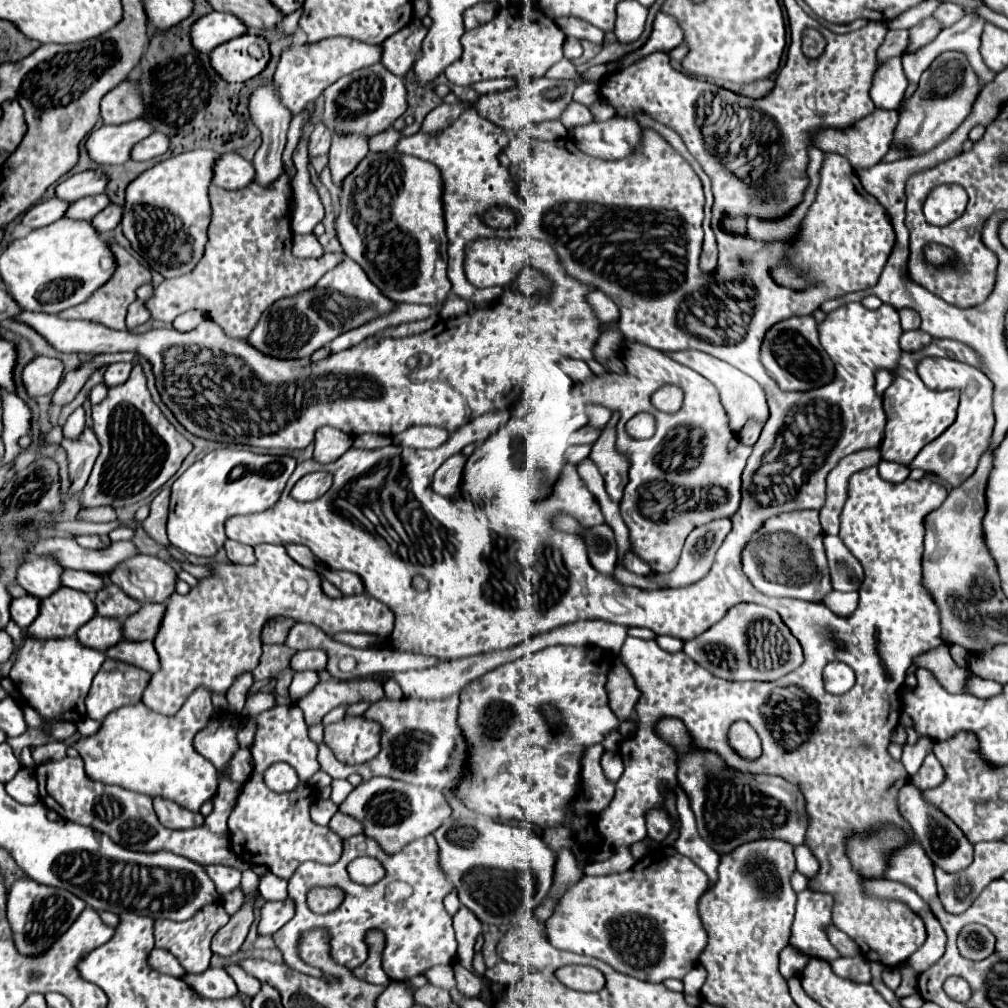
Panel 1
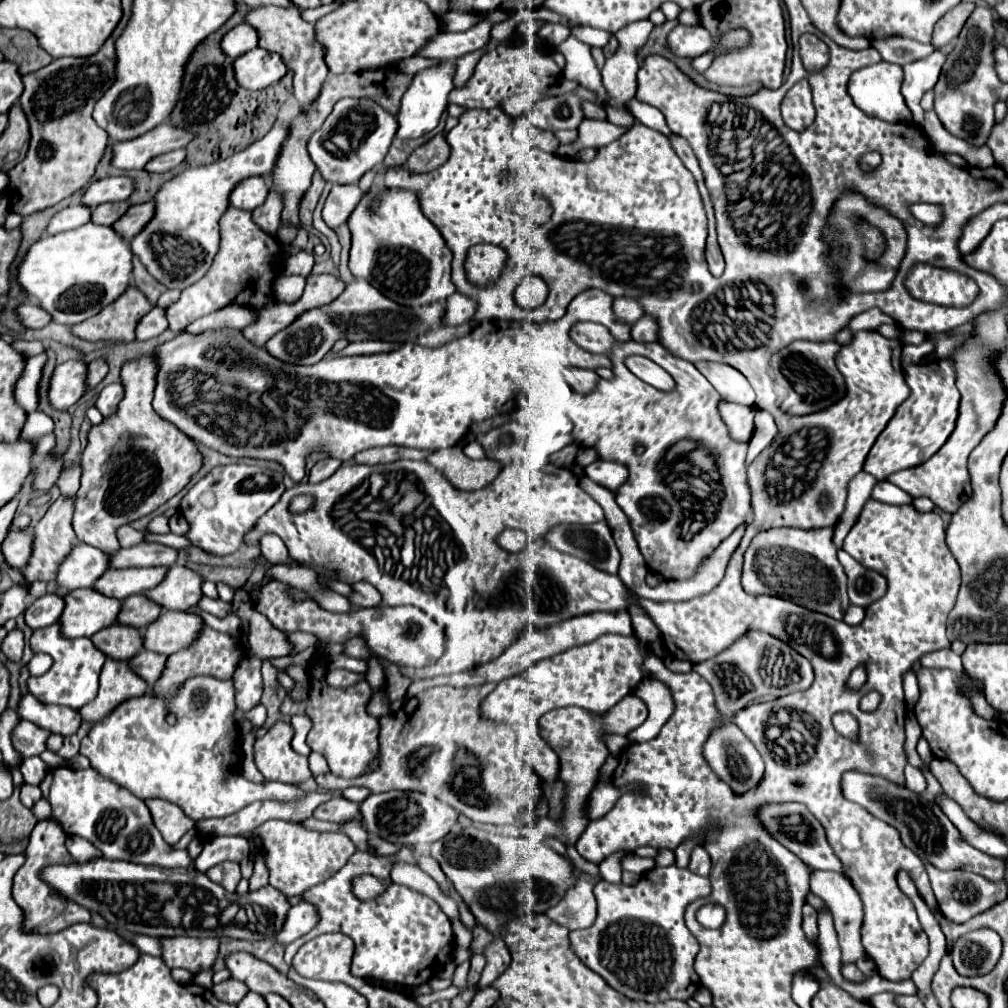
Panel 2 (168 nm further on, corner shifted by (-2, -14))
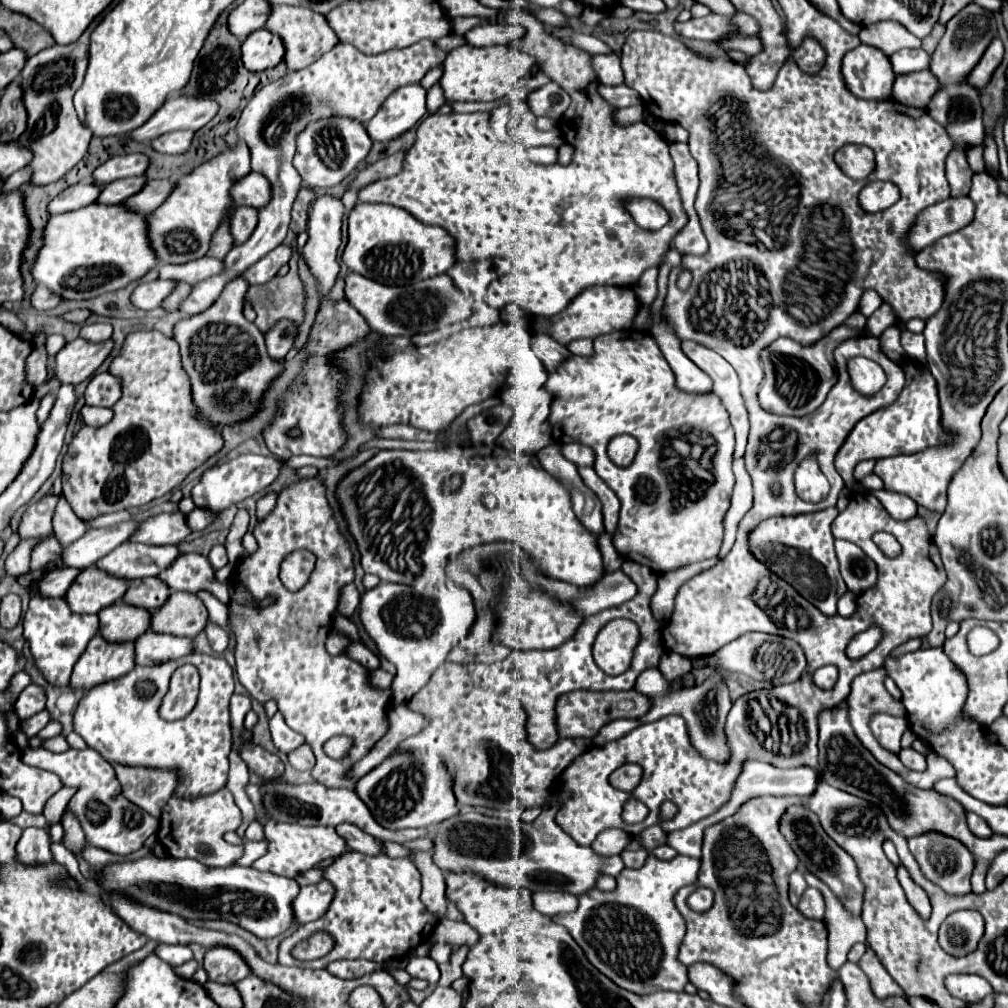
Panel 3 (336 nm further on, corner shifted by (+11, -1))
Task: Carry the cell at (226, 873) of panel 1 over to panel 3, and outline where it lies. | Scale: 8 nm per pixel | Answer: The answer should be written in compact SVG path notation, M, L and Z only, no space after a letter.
M223 788L215 794L205 794L203 798L179 798L171 796L167 806L161 810L161 824L157 838L161 846L173 858L195 858L207 866L227 868L243 856L243 846L233 846L223 840L225 832L237 830L241 824L241 810L235 804L233 794Z

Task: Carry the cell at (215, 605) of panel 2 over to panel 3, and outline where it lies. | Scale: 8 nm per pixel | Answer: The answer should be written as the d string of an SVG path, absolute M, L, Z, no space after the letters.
M207 624L205 634L207 634L207 640L209 640L213 652L219 652L219 654L225 652L225 648L227 648L227 634L225 634L219 626L215 626L215 624Z

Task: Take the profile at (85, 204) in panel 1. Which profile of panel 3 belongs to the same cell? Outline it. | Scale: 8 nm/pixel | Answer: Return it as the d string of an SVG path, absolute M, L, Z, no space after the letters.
M145 176L115 180L115 182L103 186L101 196L99 196L97 202L101 202L101 204L121 204L127 198L131 198L133 194L137 194L145 184L147 184L147 178Z

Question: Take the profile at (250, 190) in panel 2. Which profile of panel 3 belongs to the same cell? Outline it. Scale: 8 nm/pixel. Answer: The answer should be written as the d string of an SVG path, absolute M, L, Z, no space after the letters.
M251 172L239 182L235 182L231 196L235 200L235 206L251 206L251 208L263 208L271 200L271 184L263 174Z

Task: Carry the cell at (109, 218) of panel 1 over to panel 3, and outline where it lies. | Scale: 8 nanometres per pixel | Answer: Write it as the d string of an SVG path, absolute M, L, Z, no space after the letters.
M149 180L141 192L137 192L125 202L125 206L141 214L151 214L167 200L173 186L175 186L173 180Z

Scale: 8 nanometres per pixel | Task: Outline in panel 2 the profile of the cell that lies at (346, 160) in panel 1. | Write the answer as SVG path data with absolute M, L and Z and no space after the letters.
M358 183L332 185L326 205L324 205L324 211L322 211L322 219L326 221L326 225L334 229L336 225L346 223L346 219L358 205L360 197L362 197L362 191L360 191Z

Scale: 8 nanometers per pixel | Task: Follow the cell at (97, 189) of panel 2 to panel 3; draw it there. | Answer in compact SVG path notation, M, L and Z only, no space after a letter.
M123 154L123 156L113 156L105 164L101 164L93 172L93 180L101 186L107 182L119 180L119 178L129 178L129 176L143 176L145 170L149 168L149 158L145 154Z

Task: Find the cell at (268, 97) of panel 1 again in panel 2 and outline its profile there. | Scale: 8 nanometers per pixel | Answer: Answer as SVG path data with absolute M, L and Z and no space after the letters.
M270 191L268 199L256 207L252 211L254 221L268 233L268 235L276 235L278 227L280 227L280 215L282 215L282 207L284 207L284 197L278 191Z

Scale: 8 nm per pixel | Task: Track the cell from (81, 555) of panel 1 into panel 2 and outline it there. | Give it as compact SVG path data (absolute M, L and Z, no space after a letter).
M140 543L136 547L120 549L112 555L112 569L128 569L128 567L170 567L178 557L176 549L156 545L156 543Z

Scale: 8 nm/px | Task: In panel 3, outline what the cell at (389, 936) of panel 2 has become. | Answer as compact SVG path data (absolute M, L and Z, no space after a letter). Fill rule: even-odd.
M345 852L337 858L325 872L325 878L337 888L335 898L325 916L317 922L301 926L293 936L281 942L279 946L279 964L303 966L303 968L327 968L333 960L343 958L387 958L395 960L413 952L421 944L423 932L427 934L435 928L435 914L431 914L421 902L421 874L409 858L389 858L367 856L359 852ZM315 932L331 934L335 946L333 950L317 960L297 960L291 956L291 950L297 942L303 942Z

